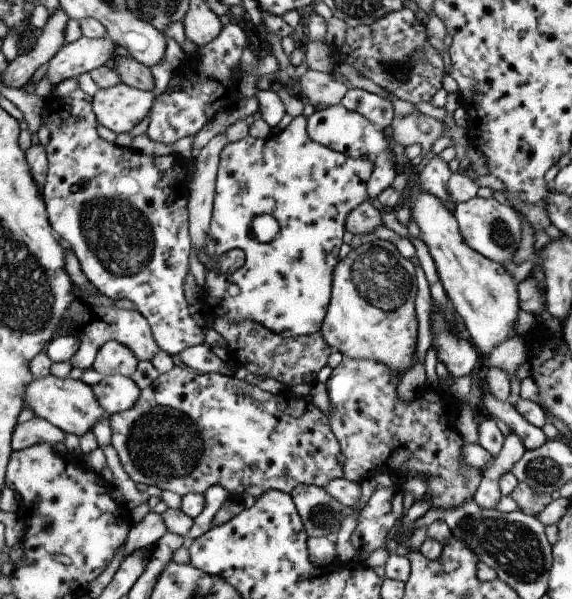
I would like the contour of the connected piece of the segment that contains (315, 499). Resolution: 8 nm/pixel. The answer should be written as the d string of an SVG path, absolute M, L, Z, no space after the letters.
M298 484L290 492L290 495L309 537L335 538L337 532L339 532L339 528L341 528L341 524L343 524L343 520L348 516L343 513L346 506L341 504L340 500L334 499L325 490L325 487L308 484Z

